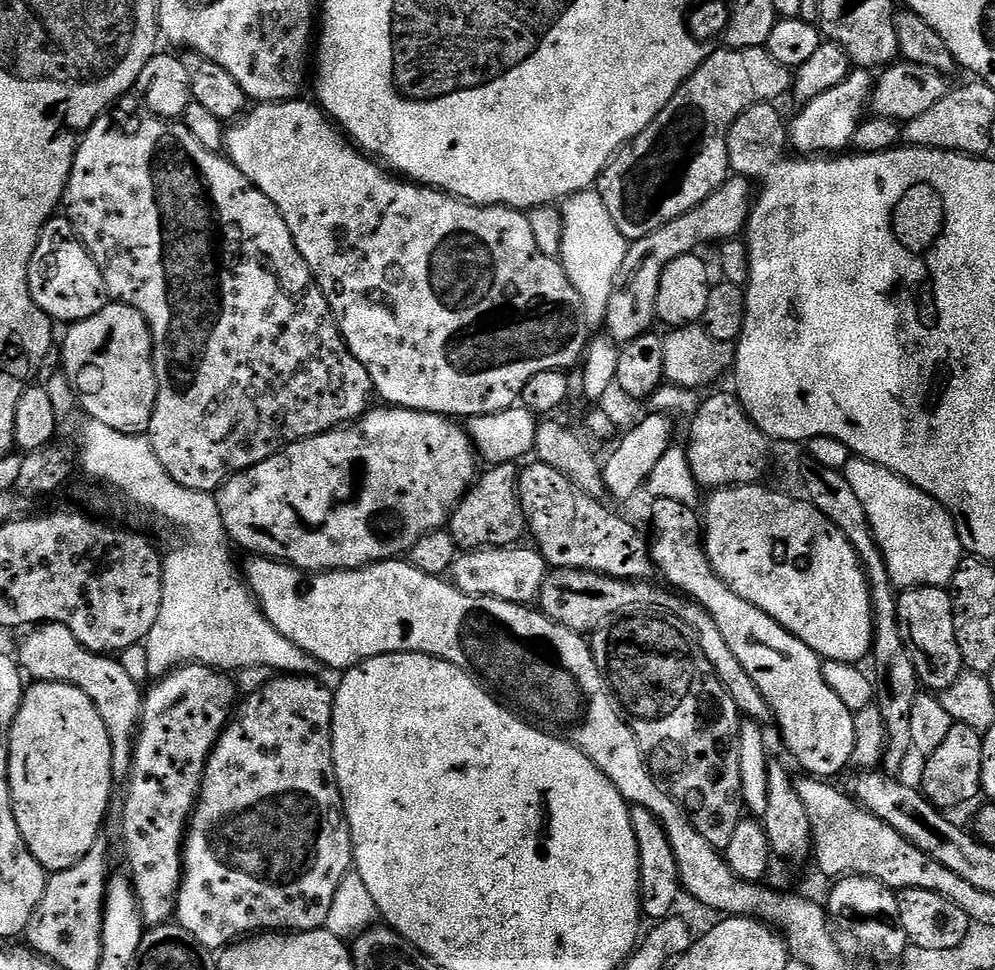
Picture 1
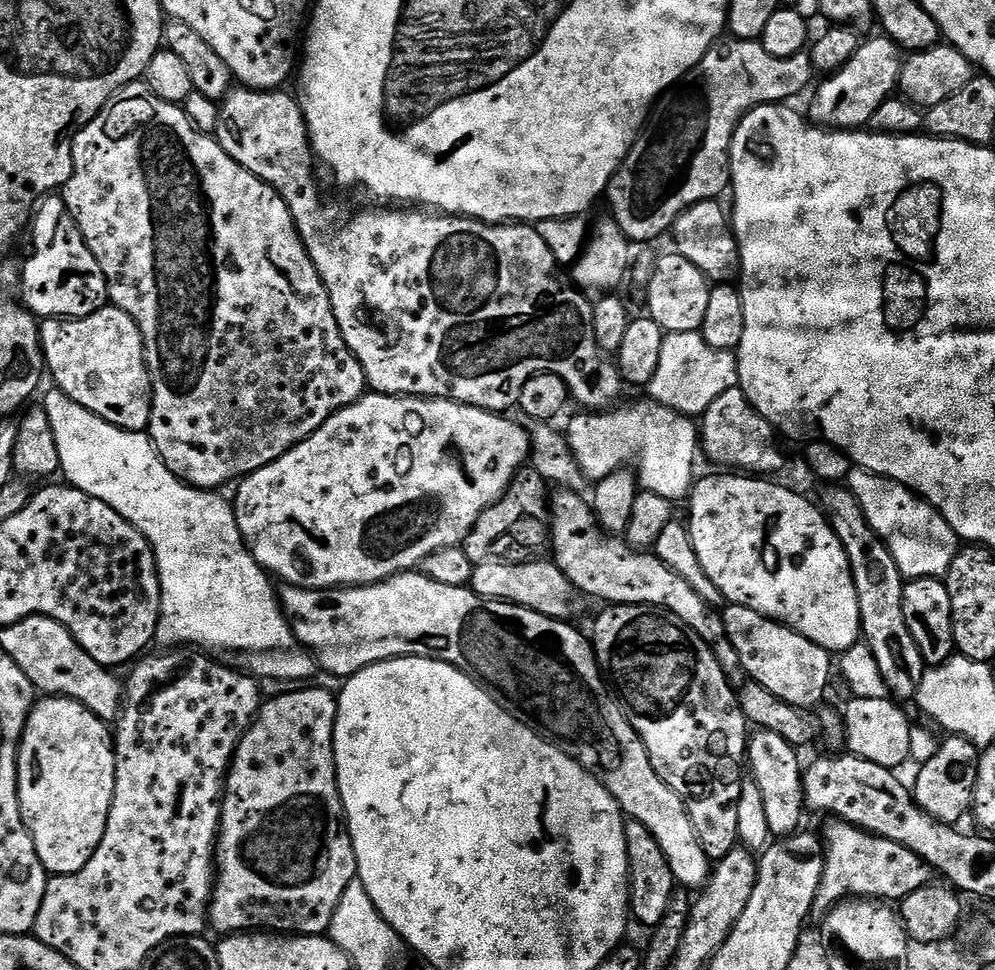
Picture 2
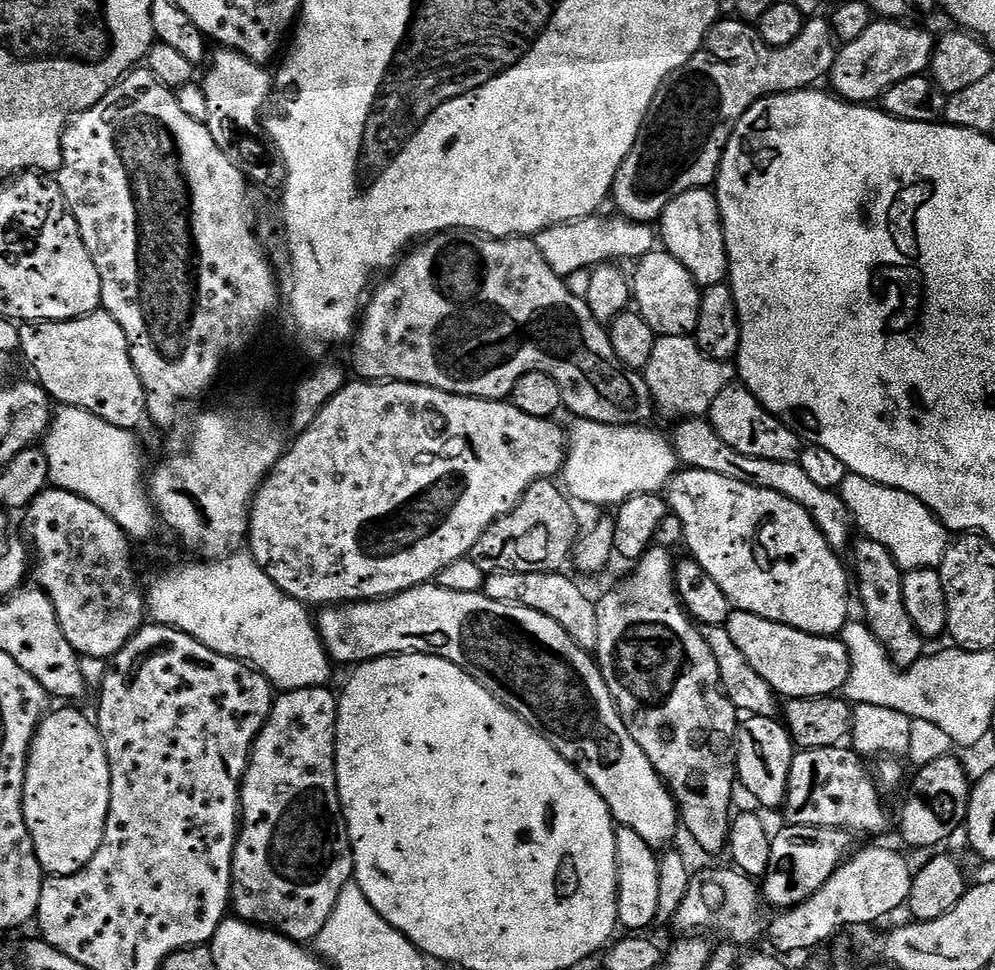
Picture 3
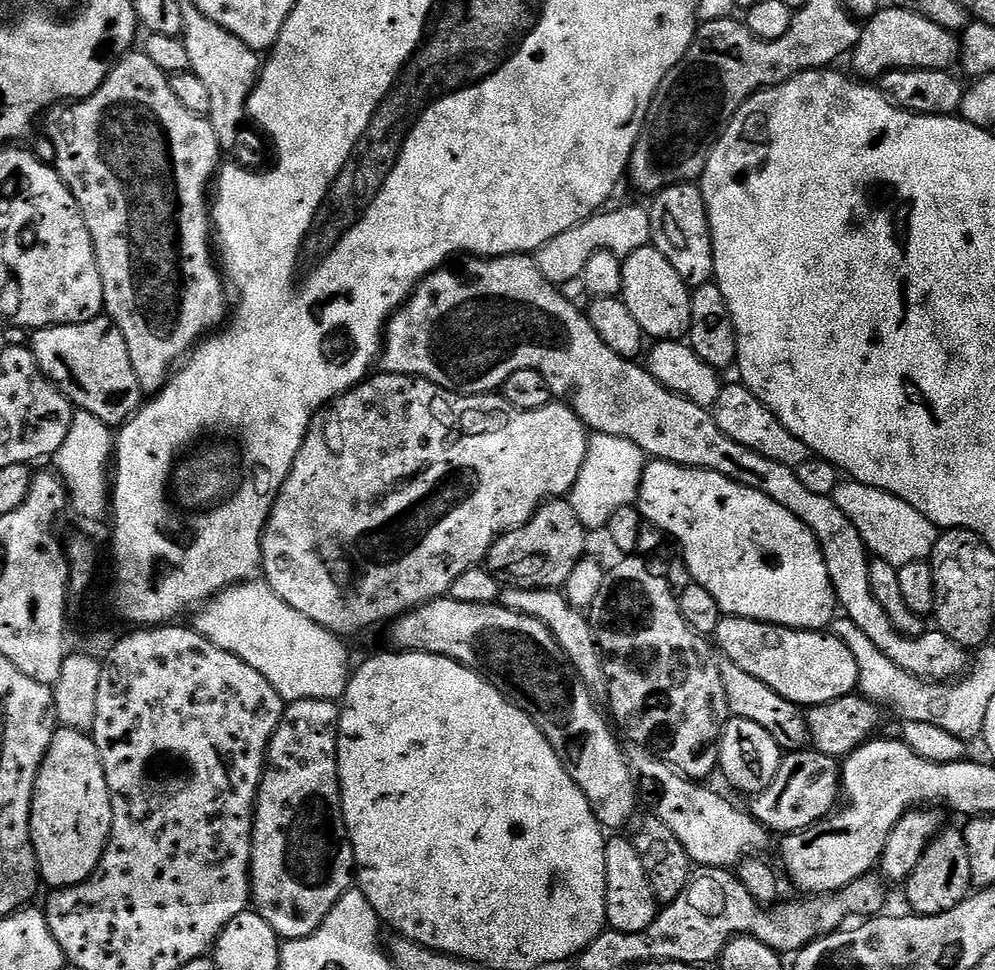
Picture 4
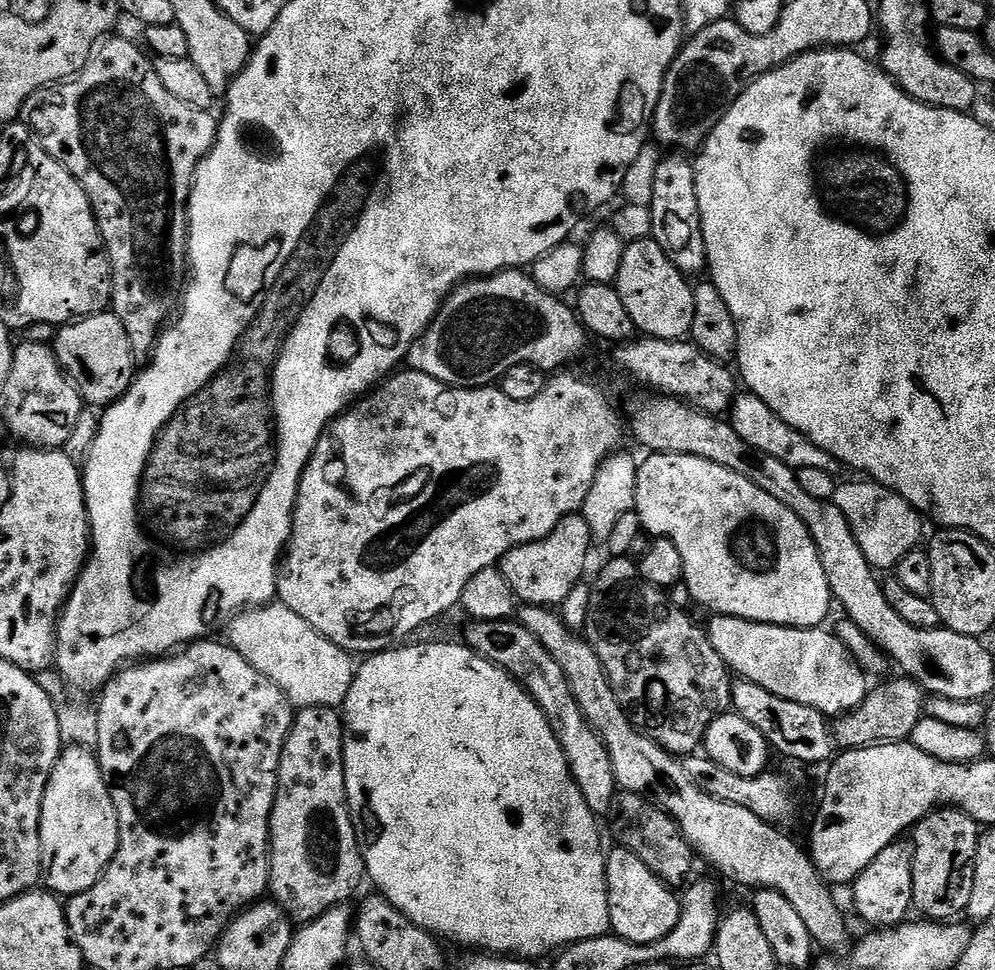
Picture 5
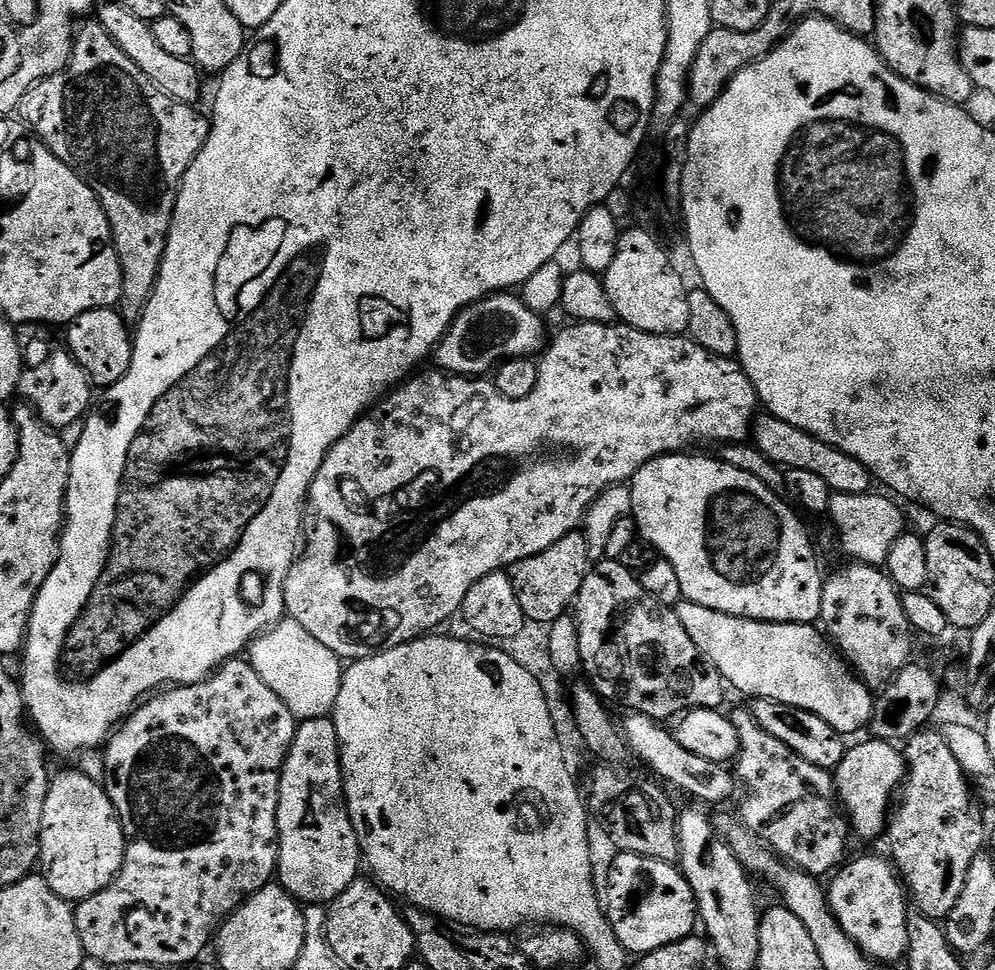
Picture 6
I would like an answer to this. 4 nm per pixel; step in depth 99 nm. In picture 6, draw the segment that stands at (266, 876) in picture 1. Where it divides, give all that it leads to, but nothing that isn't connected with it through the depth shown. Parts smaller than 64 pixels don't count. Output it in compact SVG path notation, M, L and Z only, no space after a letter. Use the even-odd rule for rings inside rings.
M326 716L297 723L296 737L280 772L278 794L278 862L276 876L281 888L304 906L328 906L352 885L362 872L360 839L350 822L344 797L344 775L340 765L340 743L334 722Z

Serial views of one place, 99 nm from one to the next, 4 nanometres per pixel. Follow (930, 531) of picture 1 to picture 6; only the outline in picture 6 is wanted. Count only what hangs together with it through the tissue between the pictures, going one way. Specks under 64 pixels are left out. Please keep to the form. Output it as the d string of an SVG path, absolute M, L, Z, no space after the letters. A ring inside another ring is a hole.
M872 492L866 494L835 493L827 510L832 516L832 524L840 535L840 544L844 552L853 561L873 566L887 565L890 546L898 542L898 538L906 531L904 512L895 504L897 501L891 495L876 496Z

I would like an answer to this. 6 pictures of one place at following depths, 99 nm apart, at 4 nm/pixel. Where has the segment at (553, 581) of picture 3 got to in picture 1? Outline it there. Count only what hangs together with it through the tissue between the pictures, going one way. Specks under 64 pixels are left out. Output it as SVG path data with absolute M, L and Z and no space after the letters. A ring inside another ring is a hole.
M524 547L474 548L461 551L452 563L451 583L455 584L458 590L462 590L462 594L493 596L506 602L531 605L539 597L550 565L535 547Z

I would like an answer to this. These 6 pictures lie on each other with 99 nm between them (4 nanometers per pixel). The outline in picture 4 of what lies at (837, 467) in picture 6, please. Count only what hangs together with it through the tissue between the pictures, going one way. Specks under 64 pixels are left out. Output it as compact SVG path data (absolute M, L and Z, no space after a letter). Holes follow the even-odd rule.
M743 382L736 384L725 383L718 394L715 407L711 409L712 417L718 422L718 430L726 434L726 438L734 438L742 446L778 462L782 466L795 469L802 466L810 458L810 453L806 442L802 442L778 418L771 410L753 394Z

